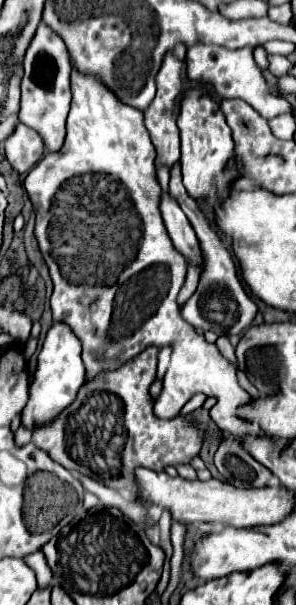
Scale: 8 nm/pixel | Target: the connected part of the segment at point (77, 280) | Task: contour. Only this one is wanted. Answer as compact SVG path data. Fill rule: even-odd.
M71 62L71 110L67 116L67 136L59 152L47 154L25 178L25 190L33 202L35 238L39 250L49 266L53 280L51 310L55 322L65 322L79 336L83 344L83 362L87 380L99 372L113 370L125 360L141 354L147 346L171 344L171 366L163 378L163 392L157 398L157 416L175 418L191 396L203 392L215 396L216 404L210 410L213 421L225 432L239 436L265 438L261 428L239 416L239 408L251 404L251 396L237 384L235 368L219 354L215 344L207 344L187 324L175 302L187 264L173 248L159 212L159 182L155 174L155 148L143 128L143 112L123 104L95 74L81 74Z

